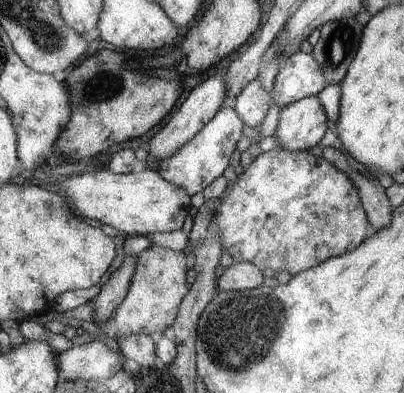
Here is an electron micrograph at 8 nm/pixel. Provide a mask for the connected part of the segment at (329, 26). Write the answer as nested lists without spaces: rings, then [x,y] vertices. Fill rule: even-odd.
[[[355,17],[328,21],[320,28],[320,38],[314,47],[314,59],[326,77],[326,85],[342,83],[359,47],[363,25]]]

